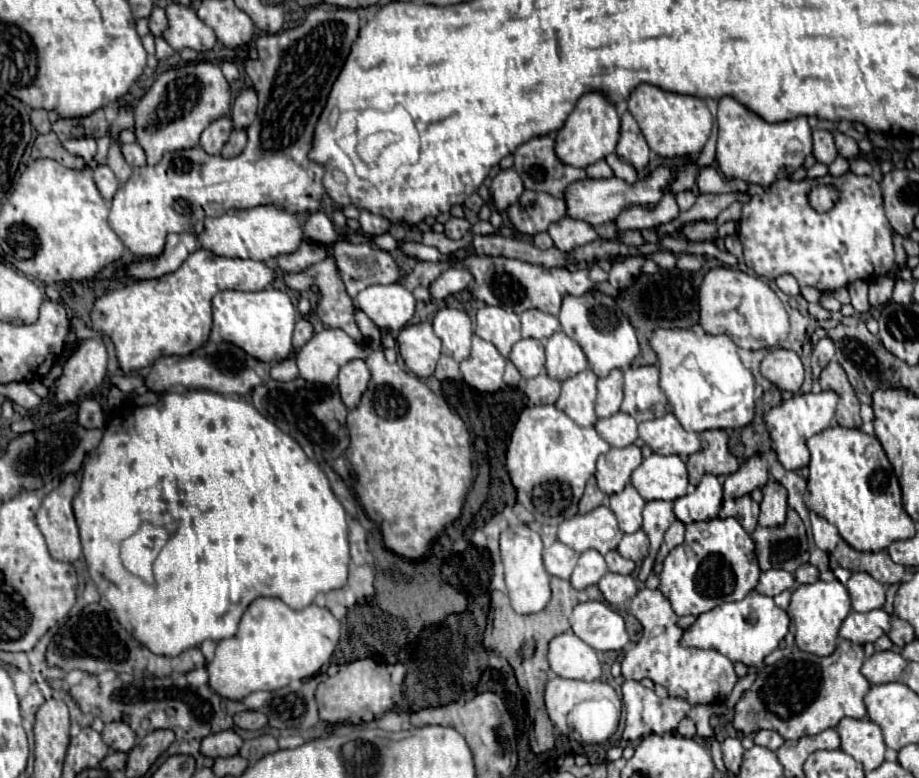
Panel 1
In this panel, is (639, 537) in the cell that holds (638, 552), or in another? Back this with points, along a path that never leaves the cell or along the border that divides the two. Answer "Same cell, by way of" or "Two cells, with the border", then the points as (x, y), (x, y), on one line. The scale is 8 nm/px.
Same cell, by way of (637, 545)

